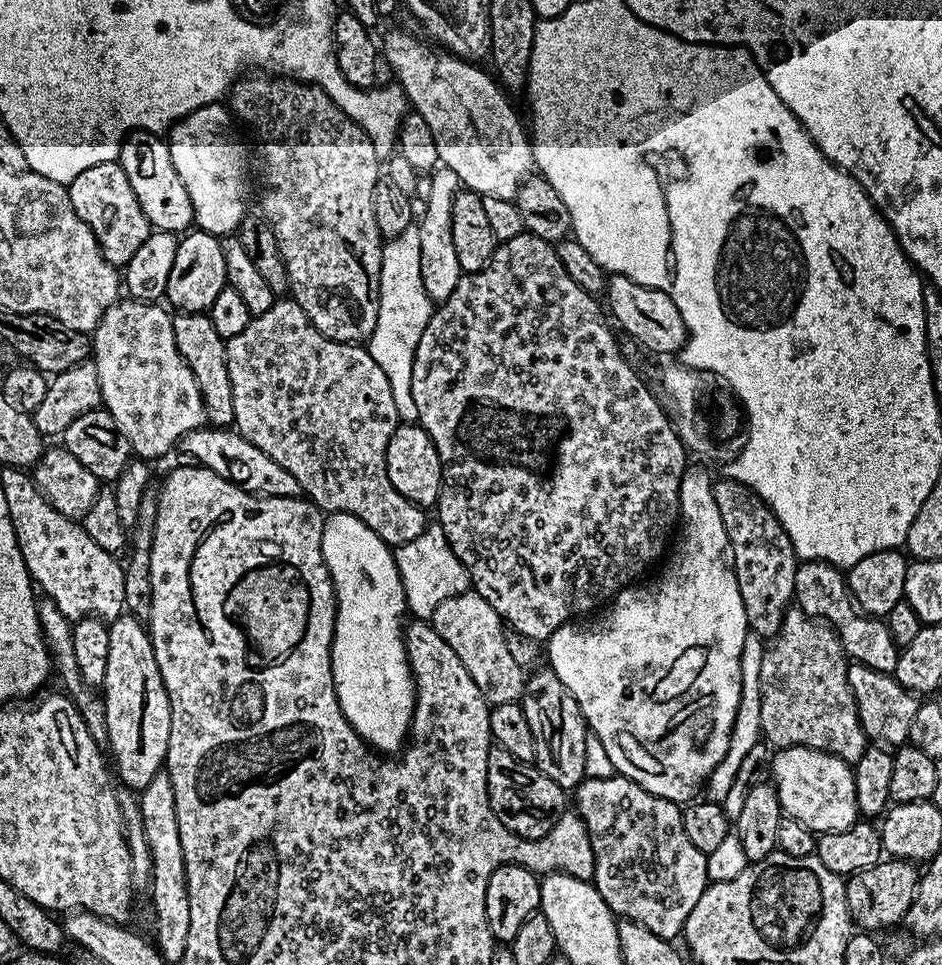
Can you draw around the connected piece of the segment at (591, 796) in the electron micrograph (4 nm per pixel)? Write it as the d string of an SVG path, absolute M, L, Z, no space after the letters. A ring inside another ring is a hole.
M619 774L586 778L575 788L574 796L575 811L583 818L590 834L590 846L594 846L592 880L606 906L610 906L612 915L646 926L646 930L658 934L663 940L675 941L684 931L690 910L698 906L698 898L702 898L710 883L707 876L707 855L698 850L690 838L686 838L681 805L675 800L650 794L642 786Z

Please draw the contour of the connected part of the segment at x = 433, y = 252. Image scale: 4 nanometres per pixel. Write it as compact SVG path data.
M440 166L431 173L433 180L428 200L423 201L424 217L419 217L420 249L422 250L422 286L434 302L443 302L454 294L461 278L458 266L458 254L454 251L454 234L452 233L452 211L454 198L461 191L462 185L454 170Z

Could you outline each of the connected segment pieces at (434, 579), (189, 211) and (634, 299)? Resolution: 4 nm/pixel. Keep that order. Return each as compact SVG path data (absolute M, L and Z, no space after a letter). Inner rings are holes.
M438 522L429 523L424 532L418 534L418 538L399 545L394 555L404 591L404 602L407 611L415 619L431 621L434 610L438 610L446 598L454 598L469 591L466 566L462 566L458 554L450 550L450 542L446 542L446 534Z
M139 130L129 132L120 146L118 163L122 170L126 170L126 178L130 178L130 187L134 190L134 198L138 198L142 214L146 214L149 225L155 231L184 234L193 227L194 206L190 202L190 194L186 194L186 186L182 186L178 170L174 170L167 143L157 133Z
M608 276L606 289L606 308L611 319L620 323L619 331L637 340L644 348L652 352L679 353L688 338L688 328L682 322L682 314L678 314L678 306L662 290L654 290L650 286L642 286L634 282L629 276ZM612 311L612 312L611 312ZM613 316L613 317L612 317Z

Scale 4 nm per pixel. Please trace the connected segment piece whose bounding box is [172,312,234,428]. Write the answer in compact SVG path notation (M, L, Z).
M180 312L173 315L172 322L178 353L186 366L190 366L200 387L207 423L218 428L228 428L234 421L234 390L230 386L225 340L218 334L218 330L214 330L214 322L205 313Z

